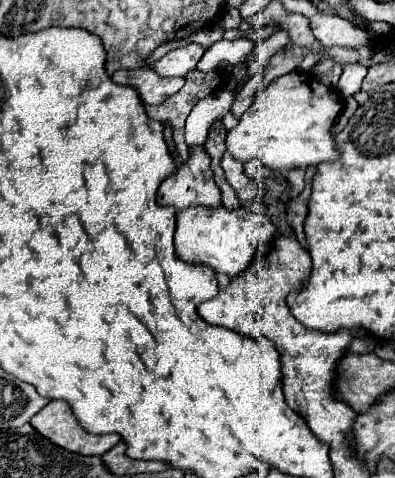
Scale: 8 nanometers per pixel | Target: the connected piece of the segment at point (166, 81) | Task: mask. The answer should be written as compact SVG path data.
M133 69L133 71L117 71L113 83L133 87L145 105L161 105L167 97L177 93L185 79L183 77L157 77L153 69Z

